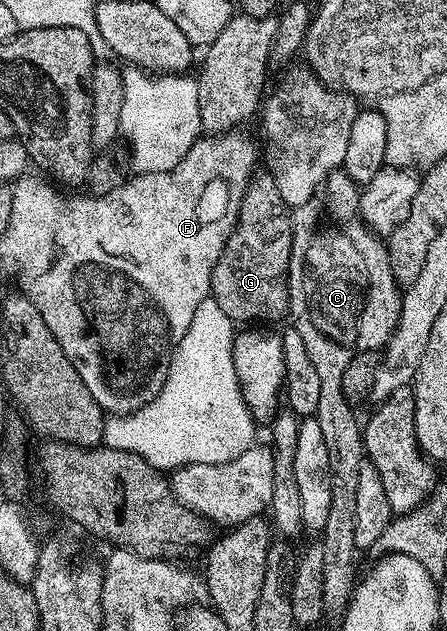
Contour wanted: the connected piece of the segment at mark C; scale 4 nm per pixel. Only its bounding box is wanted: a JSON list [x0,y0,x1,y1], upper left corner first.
[287,171,403,615]

